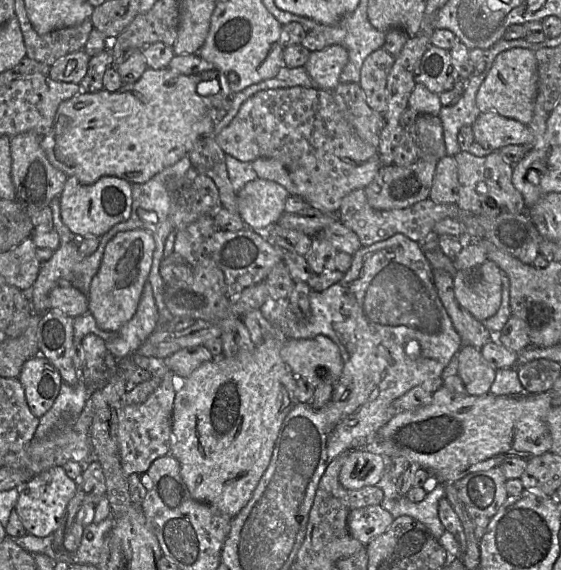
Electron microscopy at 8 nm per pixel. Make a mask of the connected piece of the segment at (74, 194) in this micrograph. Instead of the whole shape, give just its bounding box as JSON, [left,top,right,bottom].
[60,176,132,238]

